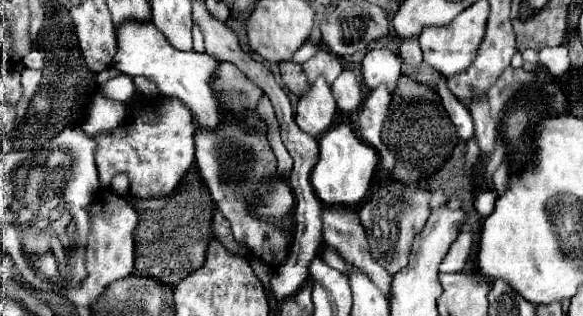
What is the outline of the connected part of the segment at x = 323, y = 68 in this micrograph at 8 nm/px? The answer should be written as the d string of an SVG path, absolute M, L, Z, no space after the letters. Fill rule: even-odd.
M318 51L318 55L316 57L312 57L312 59L308 59L304 65L304 73L306 73L306 77L308 77L308 81L312 83L312 81L316 81L320 75L324 75L324 79L328 81L328 85L342 73L342 63L340 63L340 59L334 55L334 53L330 53L330 51Z

